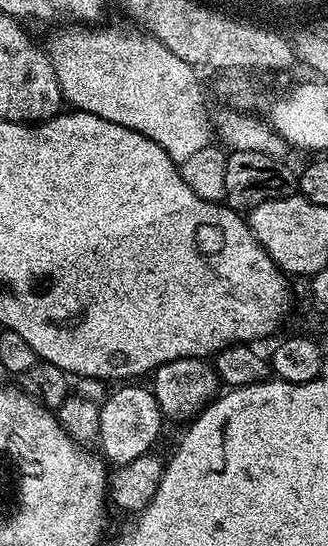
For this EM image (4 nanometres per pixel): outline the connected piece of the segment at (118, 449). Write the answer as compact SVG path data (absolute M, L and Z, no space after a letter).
M129 382L108 393L100 401L99 428L96 439L101 442L99 452L110 465L120 466L135 462L135 458L146 455L161 432L163 417L157 399L148 387L140 388L140 383Z

